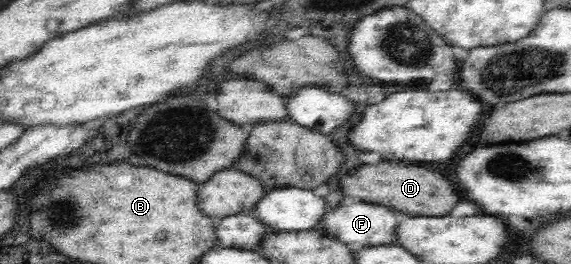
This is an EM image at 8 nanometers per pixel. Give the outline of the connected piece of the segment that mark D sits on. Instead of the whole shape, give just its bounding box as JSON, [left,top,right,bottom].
[337,162,459,216]

